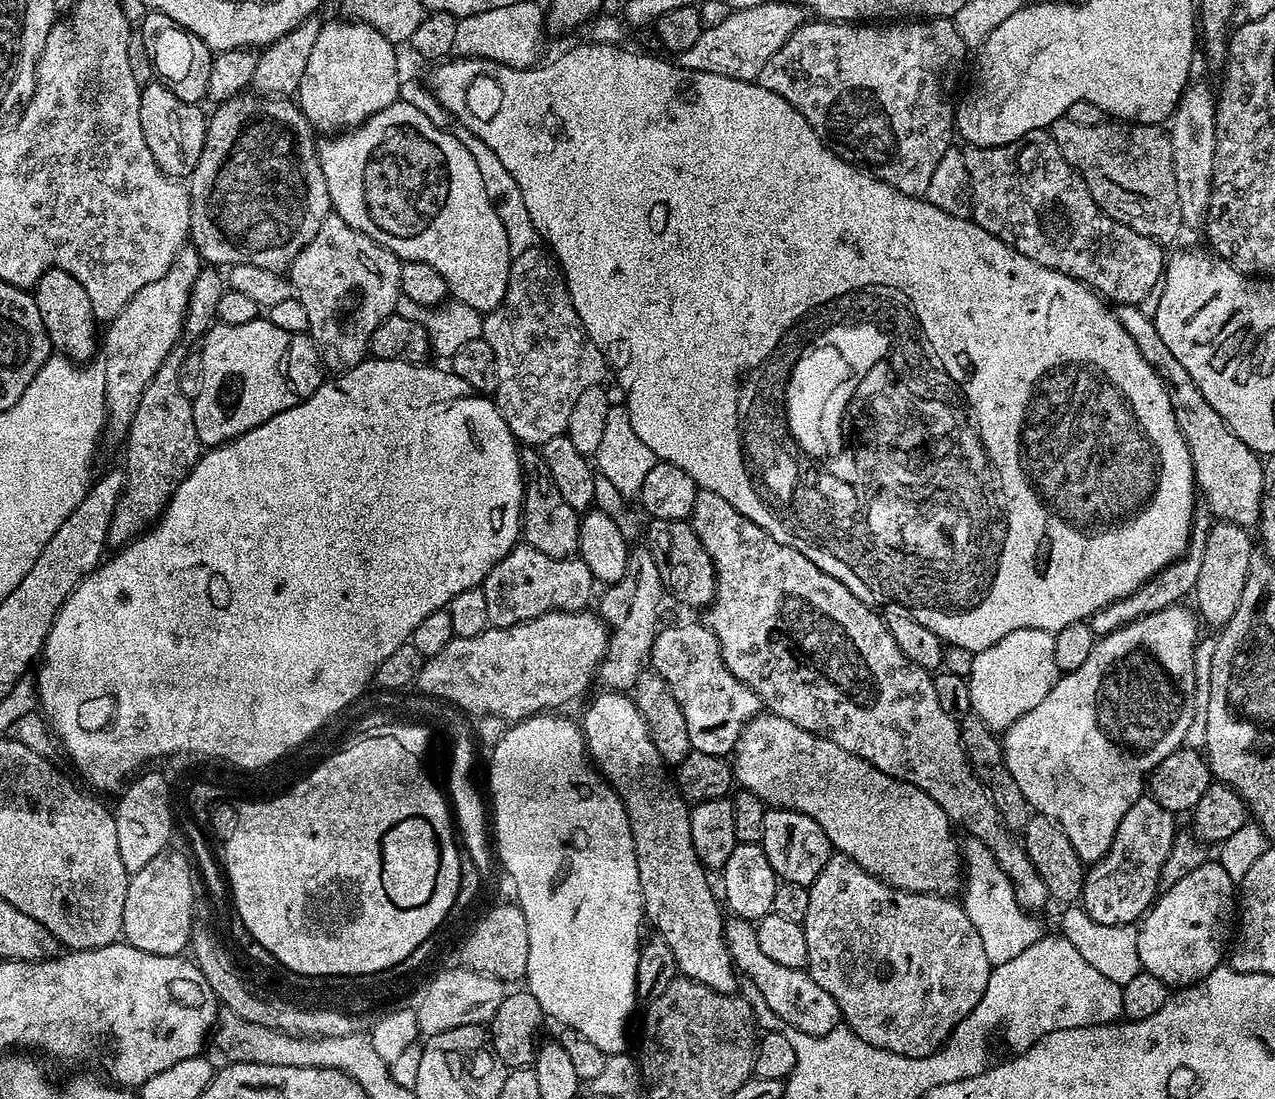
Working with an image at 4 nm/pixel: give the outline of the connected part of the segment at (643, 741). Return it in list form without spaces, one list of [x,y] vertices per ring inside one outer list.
[[[623,691],[598,692],[584,712],[584,724],[582,720],[584,747],[587,748],[588,755],[594,761],[600,775],[619,794],[628,815],[634,838],[634,850],[638,858],[638,882],[644,899],[647,923],[649,925],[652,923],[660,931],[657,932],[659,939],[664,940],[666,946],[670,946],[670,950],[674,950],[674,962],[679,975],[702,982],[702,986],[710,986],[710,990],[735,993],[738,972],[724,941],[726,916],[717,893],[715,896],[711,886],[708,885],[709,873],[694,850],[694,842],[690,838],[689,805],[680,795],[680,790],[670,775],[669,765],[665,764],[664,759],[658,754],[658,746],[654,746],[650,730],[642,714],[638,714],[638,706],[634,706],[631,695]]]

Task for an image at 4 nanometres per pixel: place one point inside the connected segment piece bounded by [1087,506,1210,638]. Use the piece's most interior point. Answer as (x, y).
(1179, 579)

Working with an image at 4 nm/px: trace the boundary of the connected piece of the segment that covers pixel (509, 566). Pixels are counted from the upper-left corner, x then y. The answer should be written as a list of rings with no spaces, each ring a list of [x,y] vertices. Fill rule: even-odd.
[[[523,542],[506,554],[490,570],[483,582],[486,598],[486,618],[494,628],[509,628],[515,624],[524,624],[547,612],[583,612],[592,600],[594,581],[590,566],[579,558],[550,558],[542,550]]]

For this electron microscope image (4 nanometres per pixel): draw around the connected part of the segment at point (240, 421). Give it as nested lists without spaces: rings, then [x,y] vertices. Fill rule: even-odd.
[[[266,318],[254,322],[242,322],[242,326],[226,326],[216,322],[202,336],[204,345],[198,349],[202,362],[202,386],[196,396],[191,397],[193,406],[194,429],[201,445],[215,446],[227,444],[235,436],[246,434],[262,422],[298,406],[302,400],[310,398],[322,383],[320,353],[312,342],[311,336],[303,332],[278,330]]]

